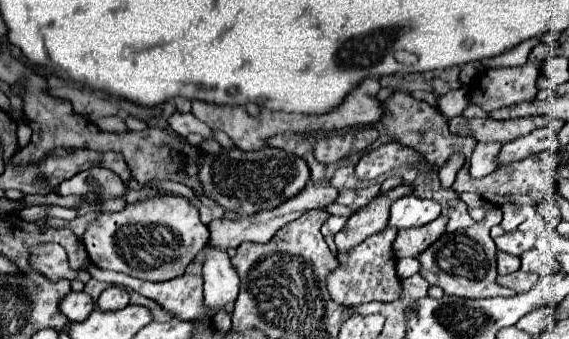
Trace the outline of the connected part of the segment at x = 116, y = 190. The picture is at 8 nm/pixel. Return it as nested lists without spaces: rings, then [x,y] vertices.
[[[90,167],[82,173],[76,173],[72,179],[66,179],[58,185],[58,195],[76,195],[84,197],[92,205],[100,205],[108,199],[122,199],[126,193],[120,177],[106,167]]]

